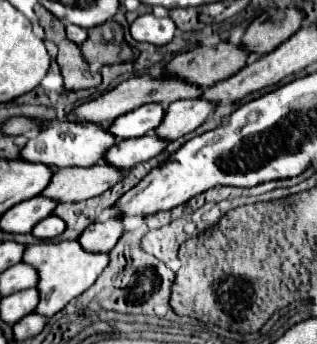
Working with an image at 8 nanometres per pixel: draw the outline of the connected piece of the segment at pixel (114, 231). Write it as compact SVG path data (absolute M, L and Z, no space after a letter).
M112 216L106 222L90 224L86 232L82 232L78 242L88 252L110 252L122 234L124 234L122 220L118 220L118 216Z

